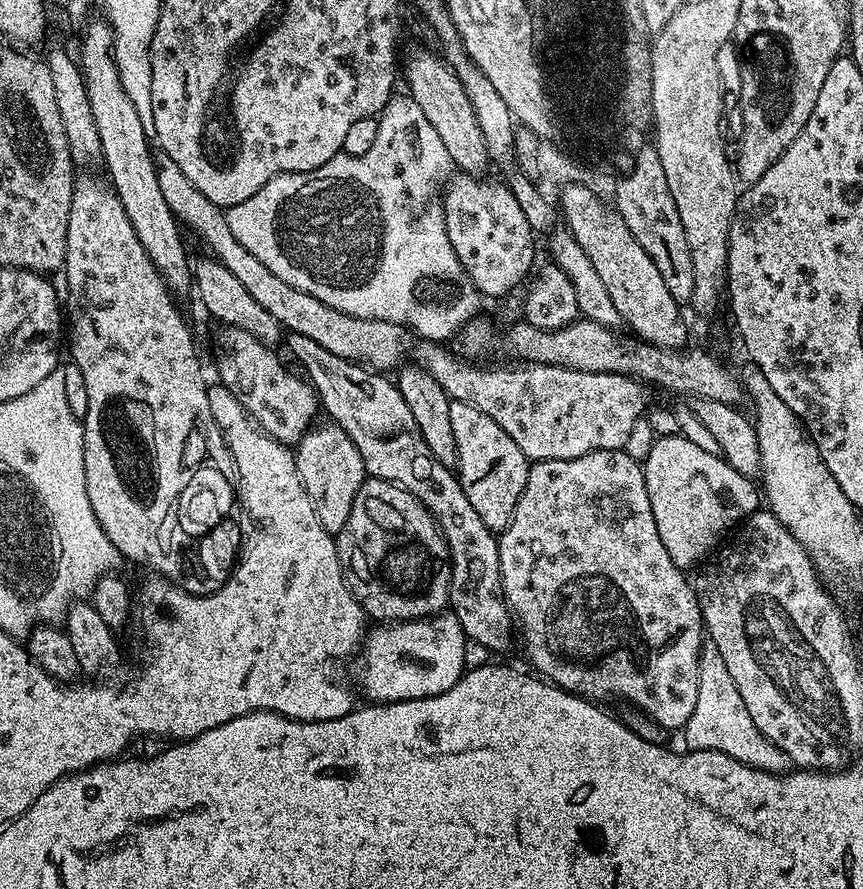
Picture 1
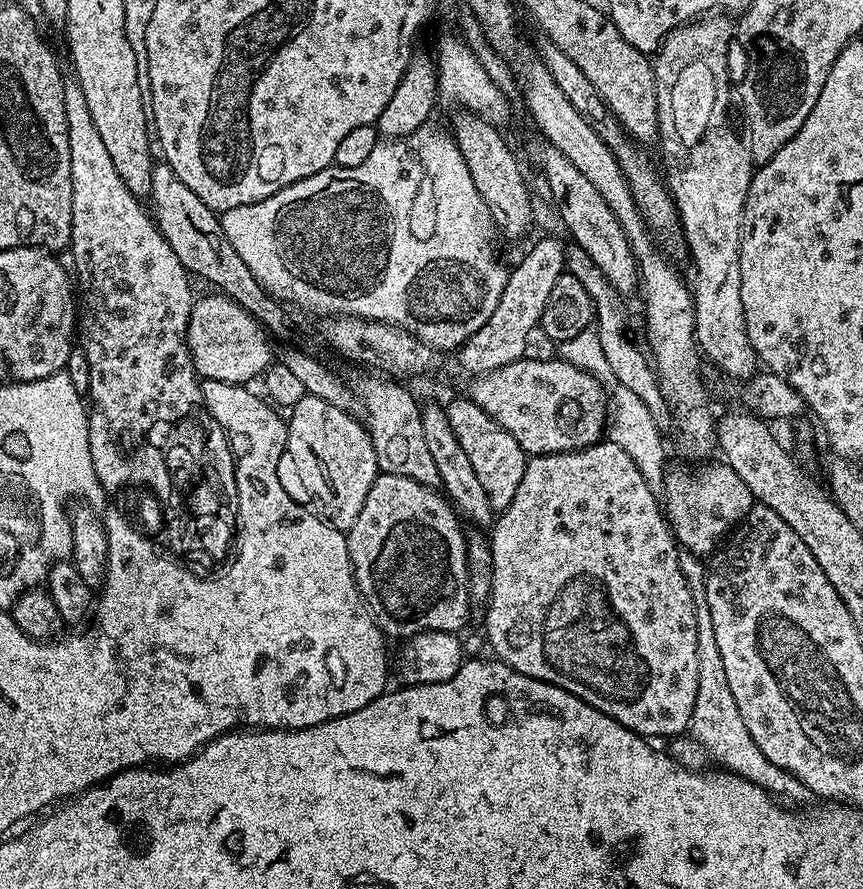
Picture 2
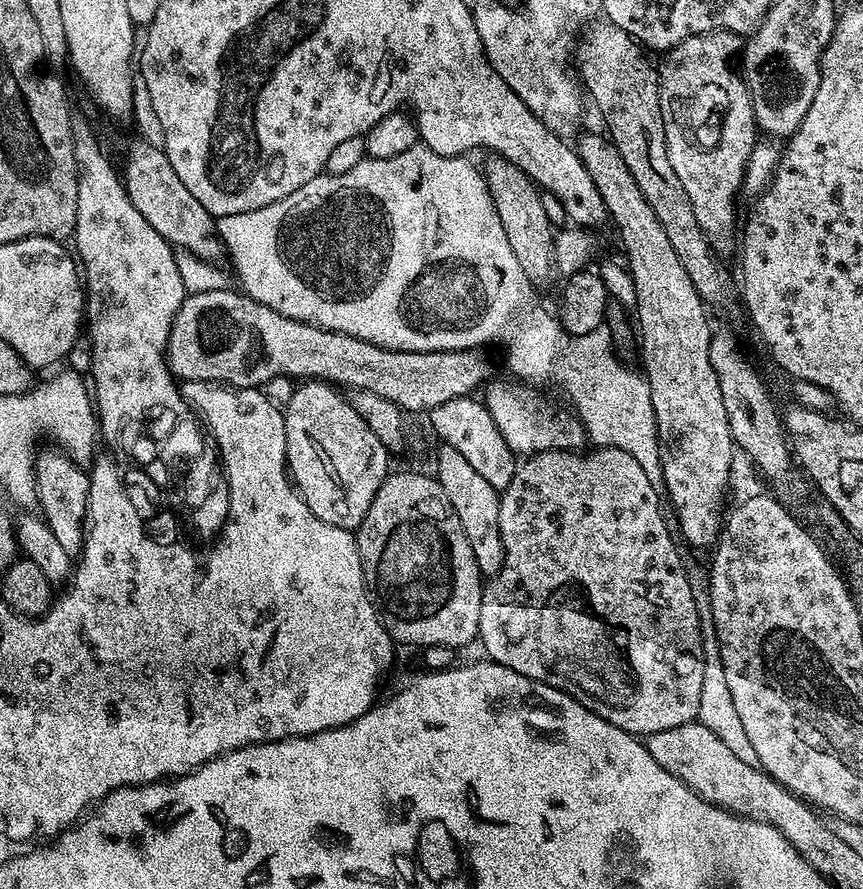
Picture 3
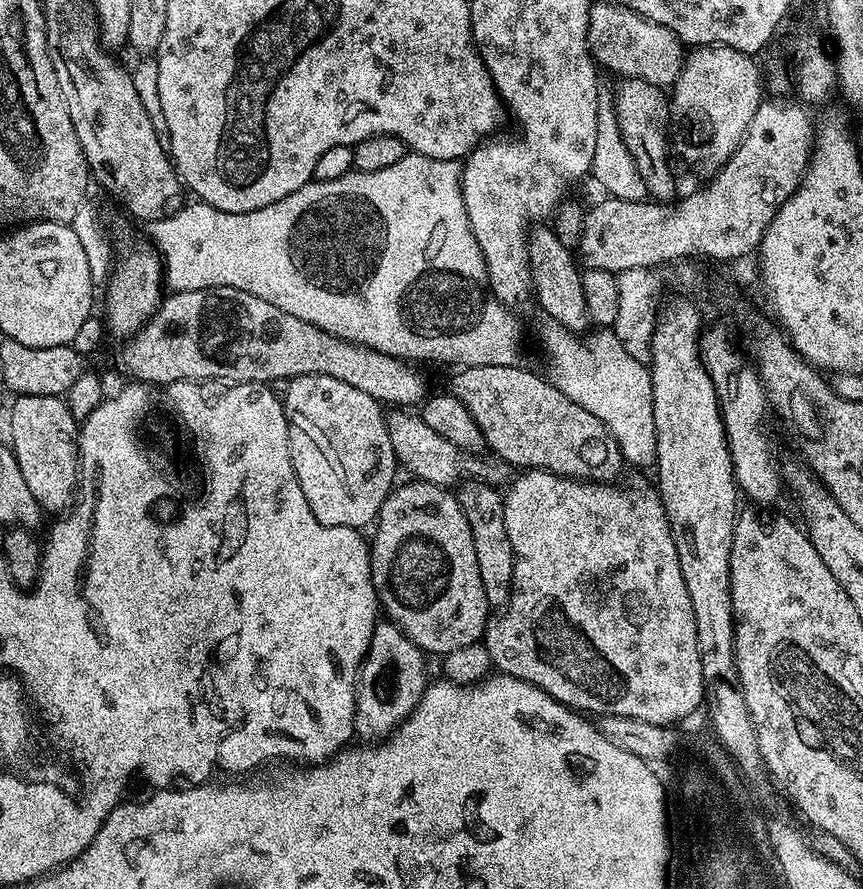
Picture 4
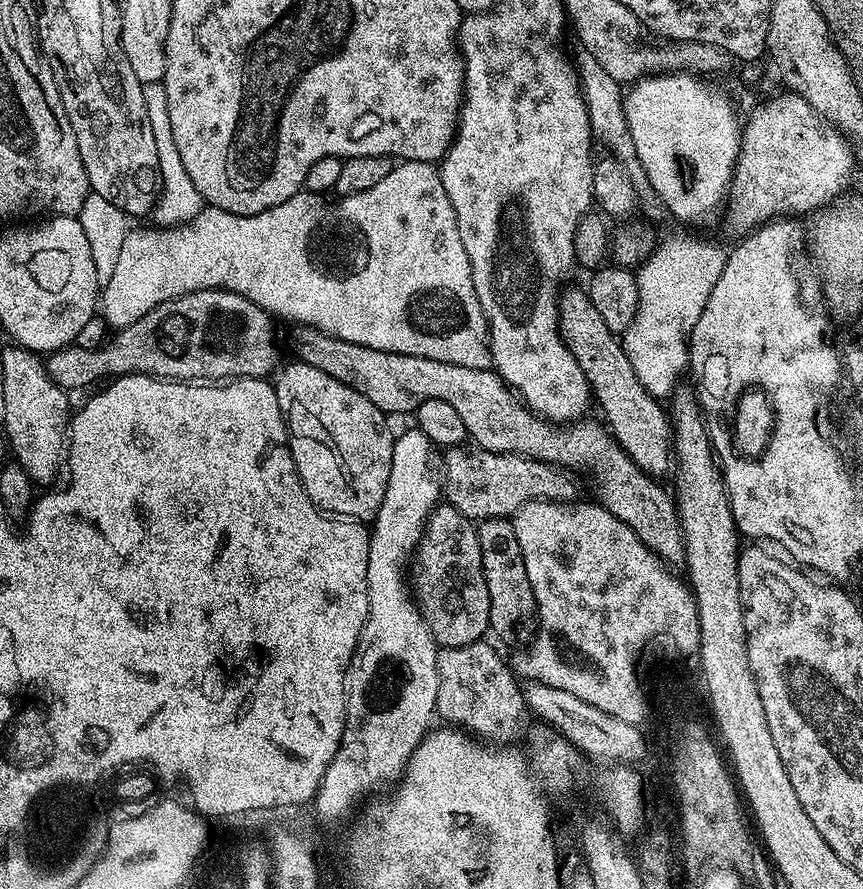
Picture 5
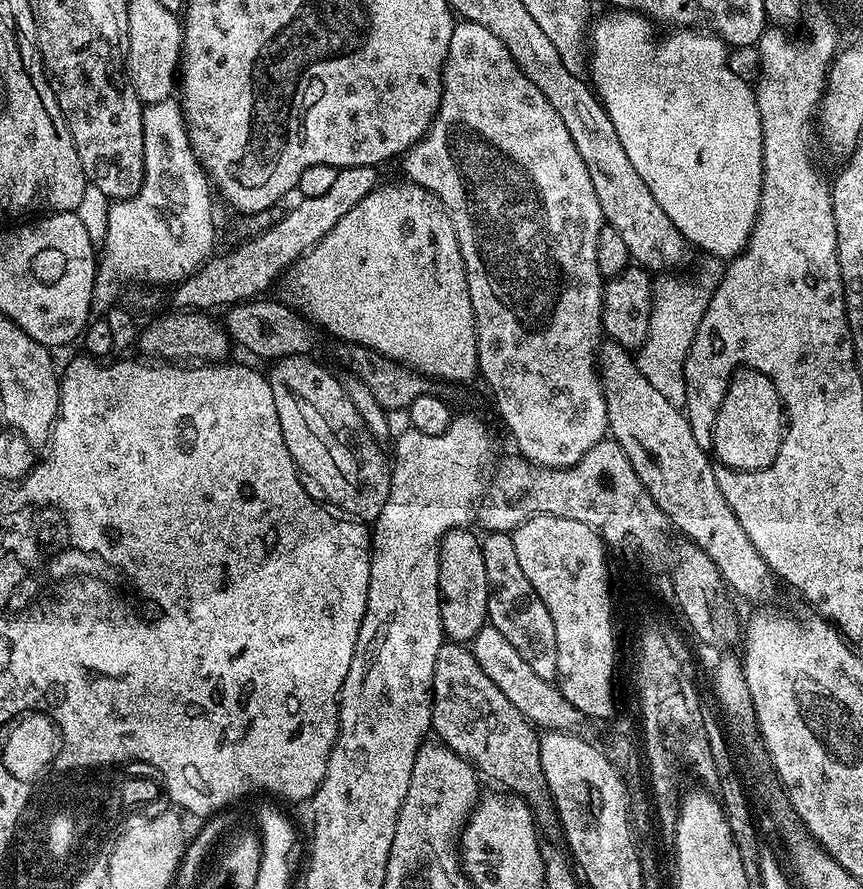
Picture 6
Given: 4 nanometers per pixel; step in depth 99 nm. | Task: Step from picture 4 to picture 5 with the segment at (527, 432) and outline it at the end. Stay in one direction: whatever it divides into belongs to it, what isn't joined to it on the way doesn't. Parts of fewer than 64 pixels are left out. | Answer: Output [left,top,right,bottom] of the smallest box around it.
[291,326,685,566]

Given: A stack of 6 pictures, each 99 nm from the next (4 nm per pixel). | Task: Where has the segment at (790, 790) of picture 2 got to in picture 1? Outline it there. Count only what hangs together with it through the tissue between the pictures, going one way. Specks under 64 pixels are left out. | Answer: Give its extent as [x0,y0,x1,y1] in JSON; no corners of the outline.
[682,639,794,776]

